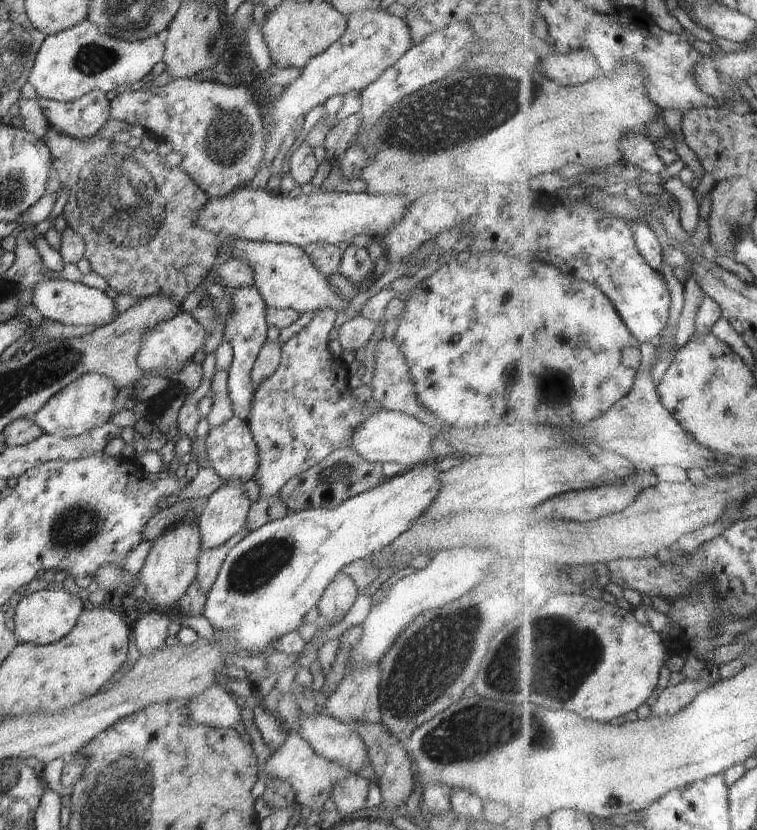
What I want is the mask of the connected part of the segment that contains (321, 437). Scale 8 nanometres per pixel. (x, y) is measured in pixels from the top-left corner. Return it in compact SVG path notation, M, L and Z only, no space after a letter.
M330 307L313 311L313 318L310 322L282 346L280 364L274 374L262 381L262 384L259 384L256 389L250 416L247 420L252 438L257 446L258 472L252 480L259 489L258 506L255 501L252 501L247 514L246 528L250 531L264 526L269 521L266 510L256 510L256 508L260 508L262 500L272 501L277 492L280 492L291 478L320 464L335 450L350 447L353 430L367 416L382 409L381 404L378 404L378 401L373 398L368 402L361 402L352 393L353 389L348 385L352 368L347 366L341 357L334 356L329 351L328 334L335 325L336 314L337 311Z

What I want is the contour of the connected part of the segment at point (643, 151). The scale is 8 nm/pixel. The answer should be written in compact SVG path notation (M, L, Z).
M626 133L621 142L624 162L639 166L644 171L654 174L664 172L668 167L658 154L656 140L644 133Z

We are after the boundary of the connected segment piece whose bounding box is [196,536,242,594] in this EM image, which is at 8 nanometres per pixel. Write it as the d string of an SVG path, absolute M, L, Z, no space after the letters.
M232 536L232 538L229 538L220 546L211 549L201 549L197 562L196 580L198 581L202 592L207 594L209 590L212 590L222 563L226 560L230 550L232 550L232 546L234 546L234 544L238 544L240 540L242 540L242 538Z

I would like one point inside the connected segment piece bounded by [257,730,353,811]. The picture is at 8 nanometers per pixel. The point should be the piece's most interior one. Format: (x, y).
(312, 777)

